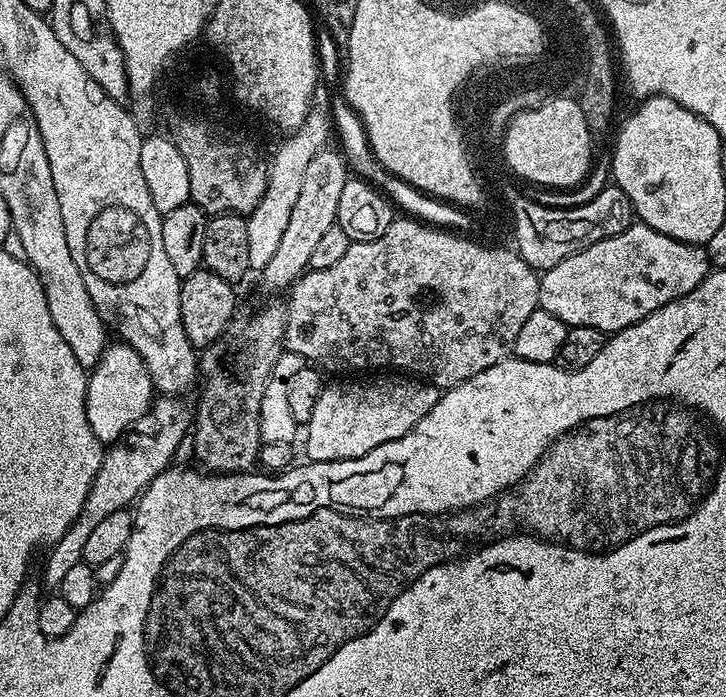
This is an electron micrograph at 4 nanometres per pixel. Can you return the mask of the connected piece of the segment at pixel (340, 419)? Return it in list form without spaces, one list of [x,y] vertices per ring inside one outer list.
[[[376,374],[373,380],[364,380],[368,378],[348,378],[345,384],[325,383],[324,388],[318,394],[318,402],[314,402],[314,411],[310,414],[310,422],[306,426],[308,437],[304,440],[304,452],[309,461],[319,462],[322,460],[353,460],[354,458],[362,458],[362,454],[370,454],[370,450],[374,450],[378,446],[382,446],[386,442],[394,442],[394,438],[402,438],[402,434],[406,434],[410,430],[416,428],[418,422],[422,422],[422,418],[426,418],[426,414],[430,414],[430,410],[434,410],[434,406],[439,402],[442,392],[441,389],[435,388],[423,378],[413,378],[408,374]]]

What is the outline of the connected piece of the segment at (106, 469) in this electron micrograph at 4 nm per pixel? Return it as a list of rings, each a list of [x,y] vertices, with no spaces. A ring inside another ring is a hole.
[[[175,396],[157,399],[150,409],[150,421],[152,420],[153,426],[156,427],[152,436],[148,432],[133,431],[123,442],[117,442],[105,451],[98,466],[98,474],[94,474],[94,482],[86,494],[86,502],[82,506],[80,516],[66,530],[66,534],[62,534],[62,538],[58,538],[58,542],[51,545],[49,552],[52,553],[44,564],[42,584],[45,589],[59,589],[63,575],[70,570],[70,567],[83,561],[90,530],[98,526],[102,518],[114,514],[114,510],[128,508],[147,488],[148,483],[173,463],[172,455],[175,454],[176,447],[183,442],[184,431],[187,428],[189,431],[194,420],[193,409],[187,408],[182,401],[183,399]]]

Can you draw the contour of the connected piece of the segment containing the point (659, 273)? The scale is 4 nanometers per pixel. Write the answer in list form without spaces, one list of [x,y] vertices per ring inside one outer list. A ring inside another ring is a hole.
[[[634,222],[622,234],[594,242],[594,246],[547,269],[540,276],[539,307],[566,325],[594,326],[594,330],[611,334],[690,294],[709,271],[708,254],[701,245],[676,241]]]

